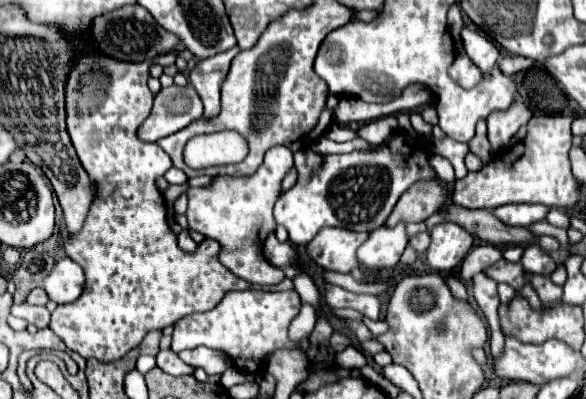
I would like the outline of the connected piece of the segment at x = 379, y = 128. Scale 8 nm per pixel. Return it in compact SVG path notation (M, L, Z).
M390 115L362 126L357 133L369 143L378 145L397 129L397 118L394 115Z

